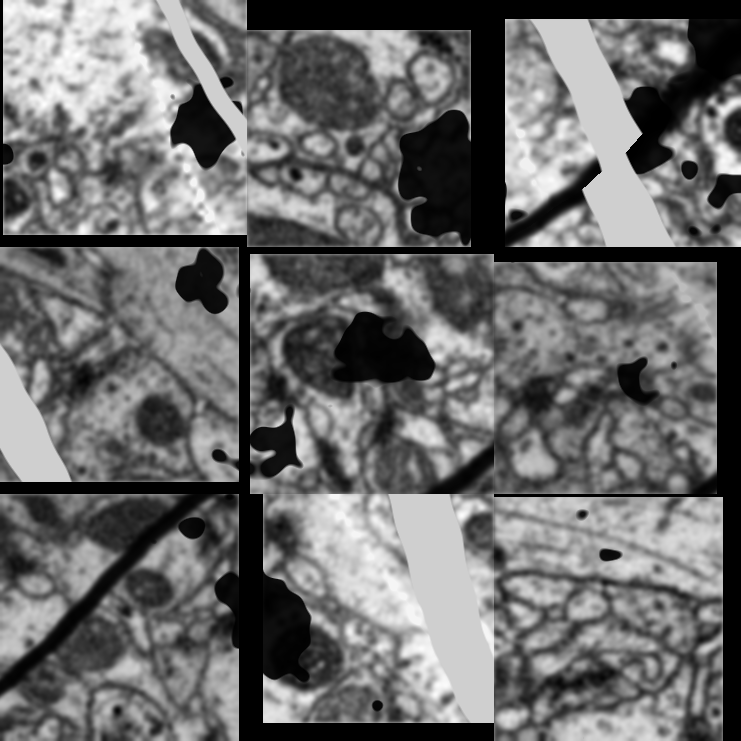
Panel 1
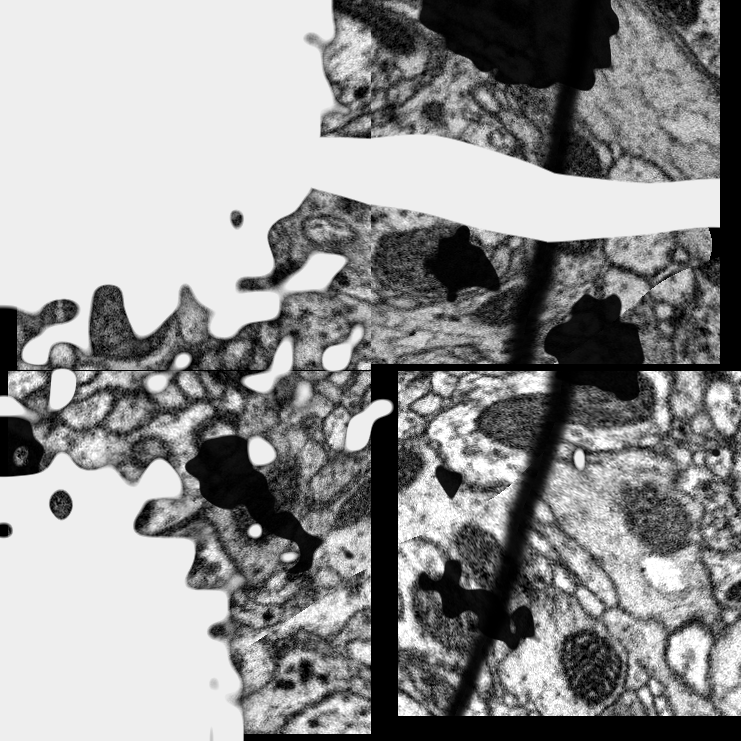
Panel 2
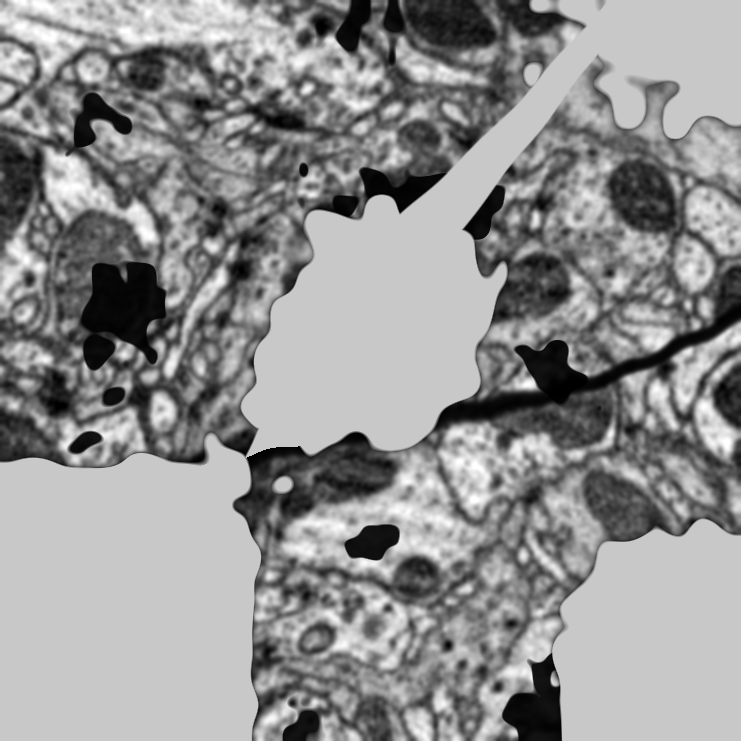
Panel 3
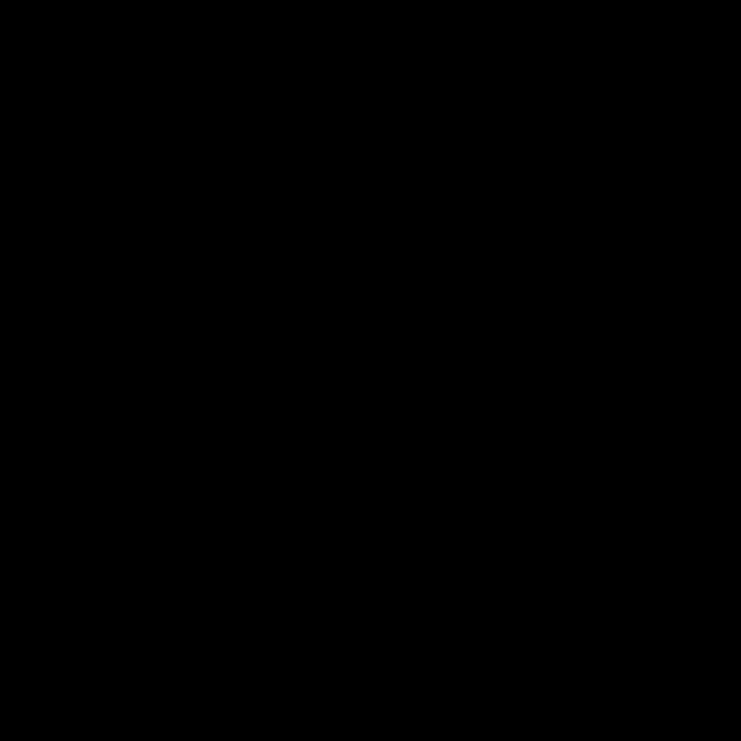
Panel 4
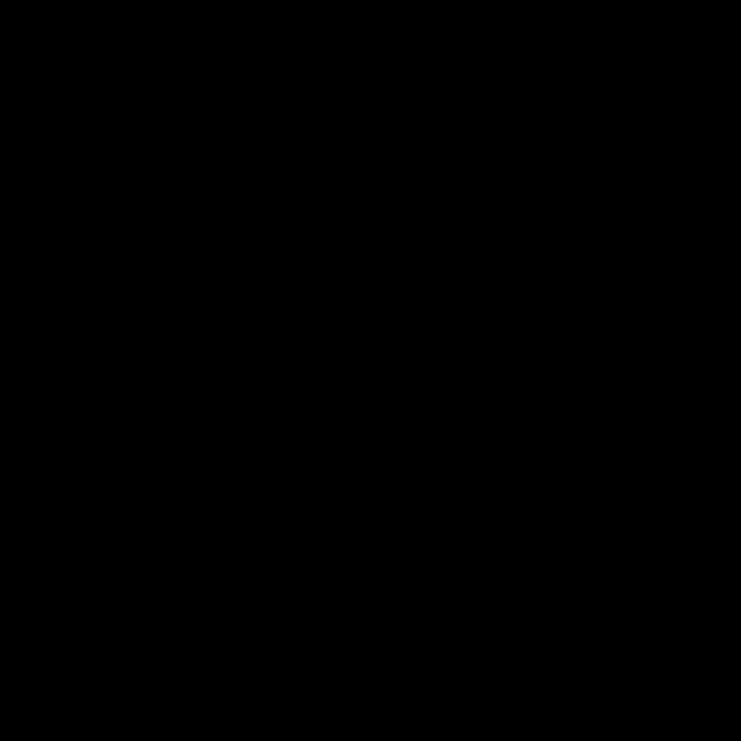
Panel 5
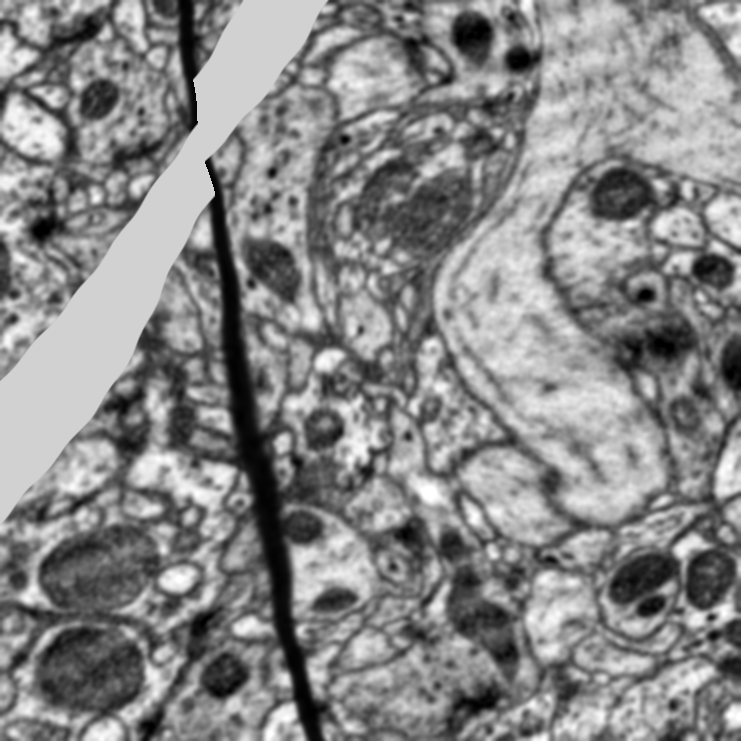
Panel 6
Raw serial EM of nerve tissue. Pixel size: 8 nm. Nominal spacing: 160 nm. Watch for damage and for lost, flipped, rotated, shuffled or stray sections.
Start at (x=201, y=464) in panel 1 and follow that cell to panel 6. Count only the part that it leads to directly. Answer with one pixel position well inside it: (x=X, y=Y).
(x=740, y=222)

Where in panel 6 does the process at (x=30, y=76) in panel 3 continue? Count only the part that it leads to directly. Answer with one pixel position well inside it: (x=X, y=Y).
(x=3, y=56)

